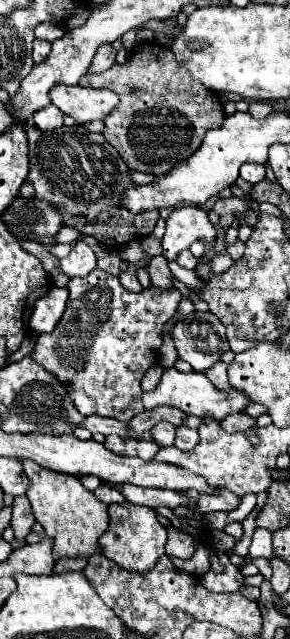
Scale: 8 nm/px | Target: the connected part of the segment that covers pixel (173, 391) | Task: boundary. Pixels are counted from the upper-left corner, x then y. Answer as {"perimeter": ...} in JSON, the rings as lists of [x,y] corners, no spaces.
{"perimeter":[[[170,367],[170,369],[164,369],[162,373],[162,379],[158,383],[158,387],[150,393],[142,393],[142,403],[146,409],[154,409],[156,405],[170,405],[170,407],[176,407],[180,411],[184,411],[186,415],[214,415],[218,421],[222,421],[226,415],[230,413],[240,413],[248,407],[250,399],[246,393],[238,391],[238,389],[230,389],[230,391],[220,391],[216,389],[208,377],[204,377],[202,373],[180,373],[178,369]]]}

